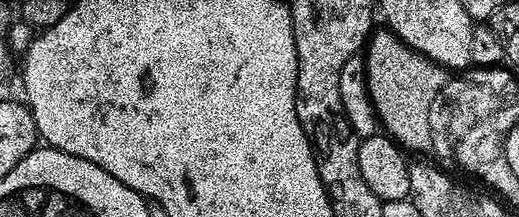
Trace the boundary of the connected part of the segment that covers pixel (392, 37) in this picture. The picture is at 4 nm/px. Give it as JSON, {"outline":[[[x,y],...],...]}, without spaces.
{"outline":[[[388,28],[378,29],[372,35],[372,46],[373,50],[366,49],[363,57],[367,68],[369,95],[378,123],[398,146],[409,152],[414,150],[417,156],[425,156],[428,150],[434,149],[431,136],[431,104],[437,102],[439,92],[445,86],[446,67],[431,61],[418,50],[412,50],[398,34]]]}

